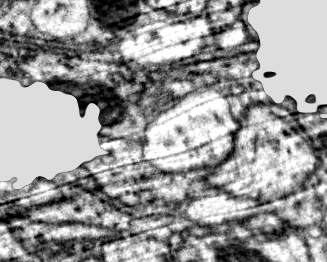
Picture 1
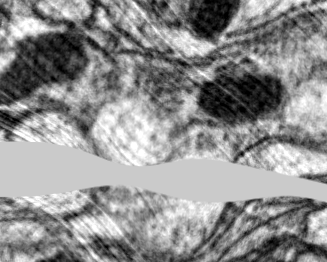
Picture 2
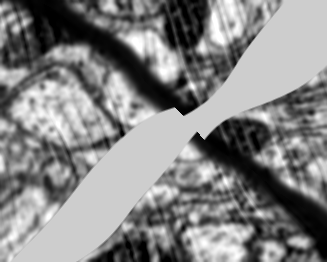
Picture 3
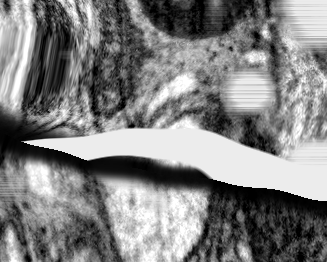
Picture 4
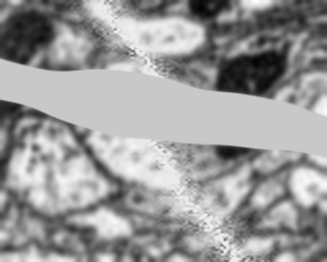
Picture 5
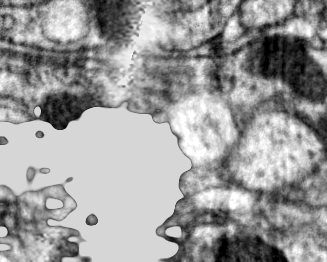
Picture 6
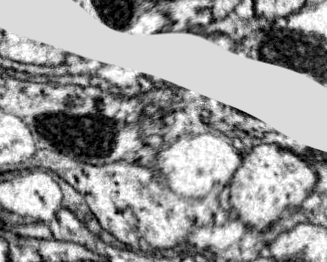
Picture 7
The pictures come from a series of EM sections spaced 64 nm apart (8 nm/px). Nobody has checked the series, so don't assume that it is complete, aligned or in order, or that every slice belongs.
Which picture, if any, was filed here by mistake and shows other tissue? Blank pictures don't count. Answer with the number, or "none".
4

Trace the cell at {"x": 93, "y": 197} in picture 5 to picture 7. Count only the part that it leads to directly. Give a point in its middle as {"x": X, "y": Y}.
{"x": 274, "y": 176}

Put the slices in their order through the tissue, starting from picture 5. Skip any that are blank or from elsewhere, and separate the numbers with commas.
5, 1, 3, 6, 2, 7

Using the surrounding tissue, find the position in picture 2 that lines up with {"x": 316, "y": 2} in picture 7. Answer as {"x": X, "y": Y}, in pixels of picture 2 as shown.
{"x": 26, "y": 7}

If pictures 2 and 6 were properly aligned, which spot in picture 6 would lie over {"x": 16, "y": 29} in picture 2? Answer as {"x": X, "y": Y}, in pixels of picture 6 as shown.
{"x": 310, "y": 30}

